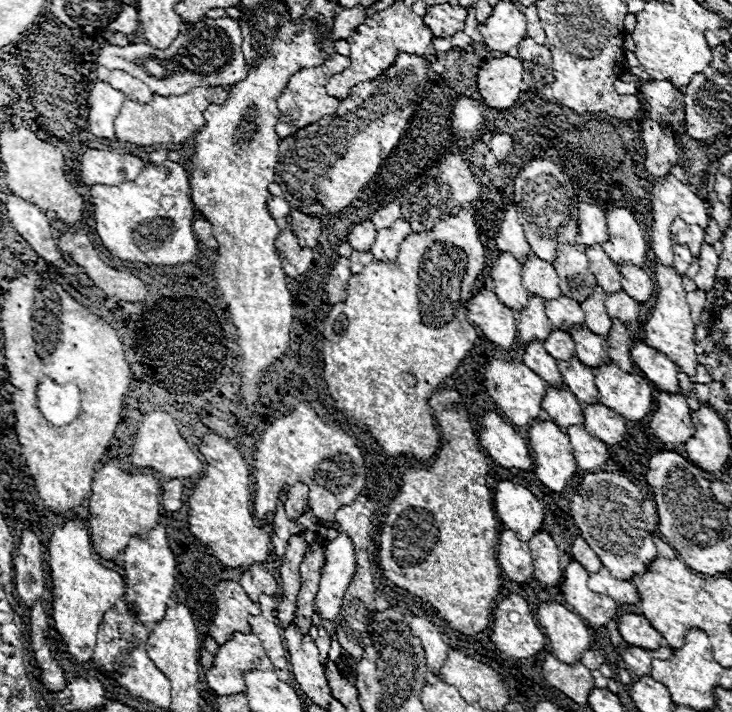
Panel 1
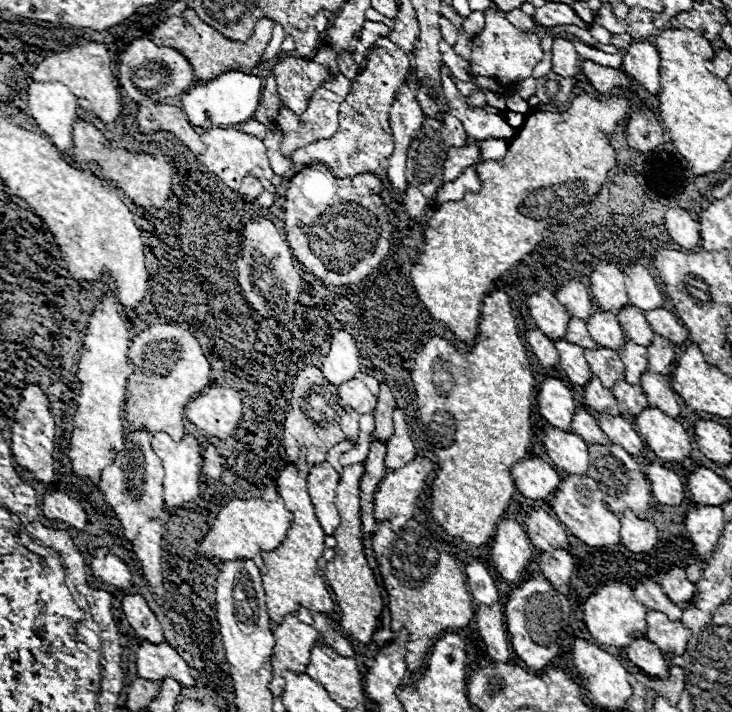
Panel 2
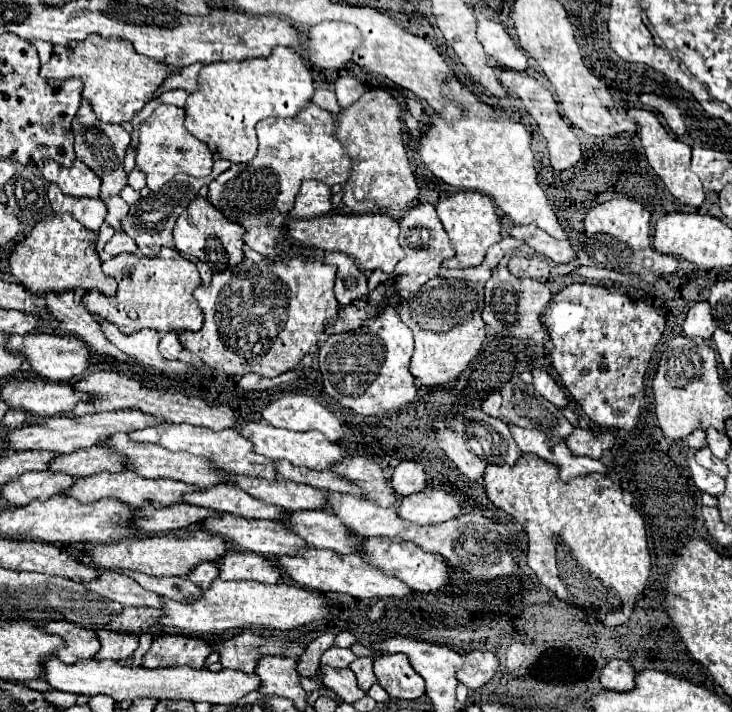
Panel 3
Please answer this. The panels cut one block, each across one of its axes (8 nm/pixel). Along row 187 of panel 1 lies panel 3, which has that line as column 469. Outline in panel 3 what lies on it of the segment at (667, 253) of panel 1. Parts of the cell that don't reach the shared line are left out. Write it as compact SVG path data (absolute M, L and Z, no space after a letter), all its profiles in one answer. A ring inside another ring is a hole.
M474 650L474 652L466 654L464 666L458 670L456 678L458 678L458 682L466 684L468 690L476 690L476 688L484 686L498 672L498 666L500 666L500 662L498 662L496 654Z

